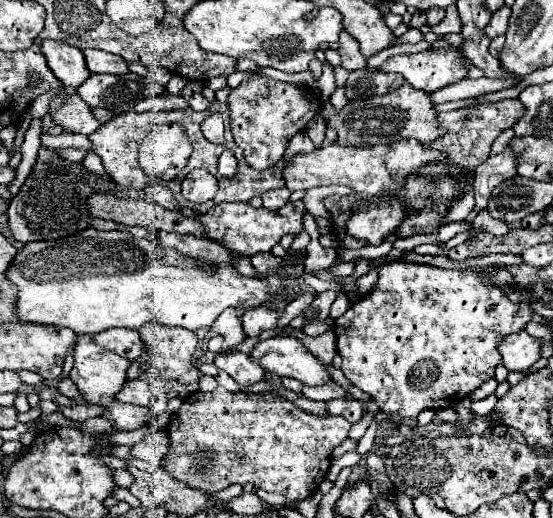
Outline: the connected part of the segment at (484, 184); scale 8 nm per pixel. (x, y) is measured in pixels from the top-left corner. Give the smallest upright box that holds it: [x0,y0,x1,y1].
[465,148,517,222]

